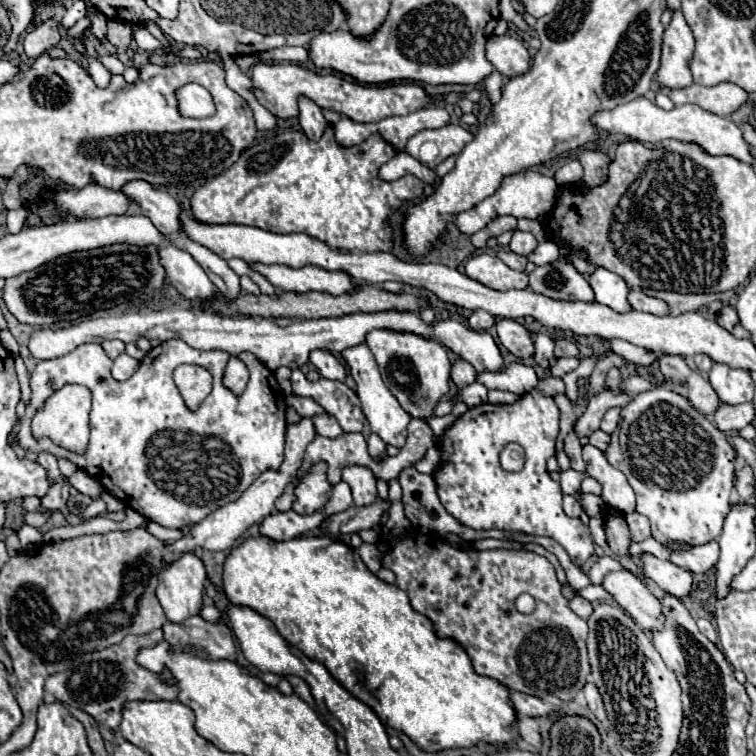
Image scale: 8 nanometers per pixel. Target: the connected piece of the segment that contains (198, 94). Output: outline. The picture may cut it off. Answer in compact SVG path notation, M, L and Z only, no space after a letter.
M186 83L178 87L176 101L182 117L210 117L216 111L212 95L198 83Z

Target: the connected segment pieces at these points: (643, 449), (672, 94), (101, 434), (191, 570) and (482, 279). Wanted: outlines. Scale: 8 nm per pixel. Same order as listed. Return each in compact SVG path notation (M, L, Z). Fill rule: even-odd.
M662 387L638 393L626 407L622 407L620 417L622 449L618 443L618 435L612 433L612 441L604 455L612 467L626 475L636 493L636 511L640 515L646 515L652 523L652 537L660 543L682 541L688 545L704 545L720 537L724 517L730 511L730 493L734 487L736 451L730 445L728 437L712 421L708 421L704 413L694 409L686 397ZM652 469L658 469L658 473L650 473L650 477L642 477L642 473L638 473Z
M718 83L714 87L690 85L690 87L682 87L682 89L670 89L668 97L676 105L696 103L710 113L728 117L732 111L736 111L746 101L746 91L734 83Z
M170 339L158 347L152 347L146 353L146 357L142 359L138 371L128 381L116 381L110 375L110 359L104 353L102 345L98 345L98 343L80 345L72 353L58 357L58 359L38 361L34 371L30 373L32 375L32 381L30 381L32 397L30 397L30 403L26 405L22 425L20 425L18 433L10 433L8 443L12 445L12 441L16 439L18 447L22 447L24 451L32 451L32 453L44 451L44 453L56 455L58 459L60 457L70 459L78 469L82 469L90 477L98 479L98 483L108 493L116 495L122 503L126 503L140 515L144 515L164 527L182 529L182 527L196 525L198 521L202 521L206 515L210 515L218 507L236 501L260 476L262 471L278 469L278 465L282 465L282 461L284 461L287 405L286 399L282 395L282 389L274 377L274 371L270 371L252 353L240 353L238 359L248 367L250 381L240 395L234 395L228 387L222 385L222 375L224 375L228 357L230 357L228 353L198 351L182 339ZM182 363L204 367L214 379L212 393L206 397L206 401L196 411L188 411L188 407L184 405L184 401L172 381L172 371ZM64 383L80 383L92 391L90 443L88 443L86 453L82 453L82 455L58 449L52 441L46 441L46 439L38 441L30 435L30 417L34 415L34 409L38 409L38 405L42 405L42 401L54 389L60 389Z
M194 553L182 555L170 569L162 571L156 595L170 623L184 623L202 611L206 579L206 569Z
M476 255L466 263L466 275L490 289L508 291L508 289L526 289L528 275L522 271L514 271L504 265L496 255Z

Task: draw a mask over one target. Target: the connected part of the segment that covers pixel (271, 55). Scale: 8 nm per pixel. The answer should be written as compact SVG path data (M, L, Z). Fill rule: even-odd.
M278 47L272 51L264 51L262 59L274 59L274 61L290 61L290 63L306 63L308 61L308 49L306 47Z

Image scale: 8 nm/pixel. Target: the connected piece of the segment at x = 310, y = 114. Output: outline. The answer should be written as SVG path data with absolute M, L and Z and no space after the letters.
M304 95L298 97L298 109L300 109L298 119L300 119L302 131L304 131L310 139L318 141L318 139L322 137L324 129L326 129L326 119L324 119L324 115L322 115L322 109L320 109L312 99L308 99L308 97L304 97Z

